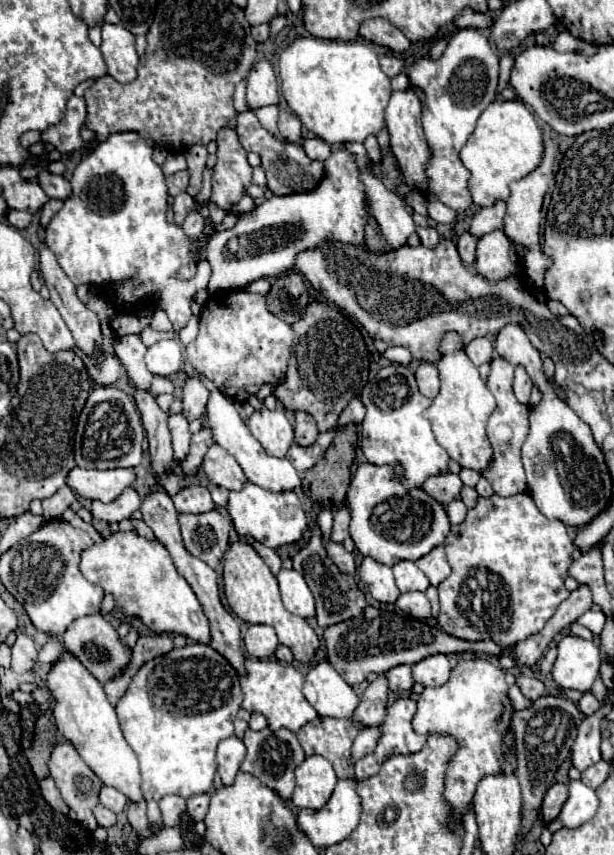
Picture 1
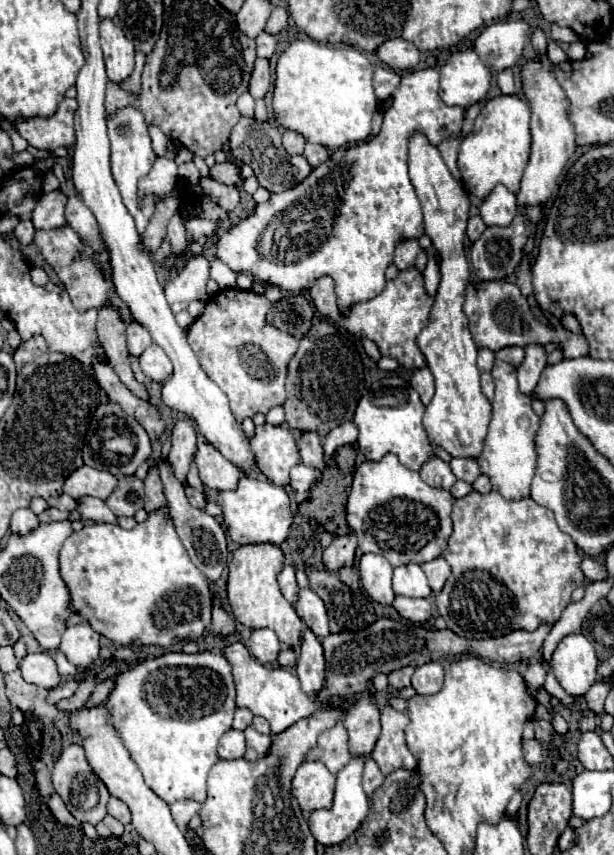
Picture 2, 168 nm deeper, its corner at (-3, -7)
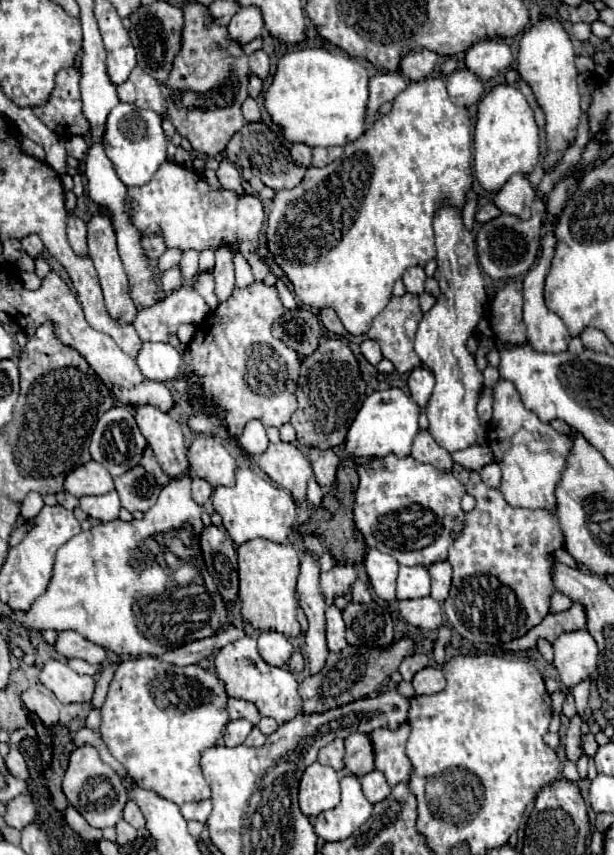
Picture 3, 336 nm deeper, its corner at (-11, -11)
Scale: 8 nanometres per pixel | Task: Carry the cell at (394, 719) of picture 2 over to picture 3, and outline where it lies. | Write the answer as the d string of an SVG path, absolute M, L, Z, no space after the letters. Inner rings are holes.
M403 722L397 730L379 728L371 732L371 742L375 748L375 768L379 768L391 786L397 782L409 782L413 774L413 764L405 754L405 742L411 726Z

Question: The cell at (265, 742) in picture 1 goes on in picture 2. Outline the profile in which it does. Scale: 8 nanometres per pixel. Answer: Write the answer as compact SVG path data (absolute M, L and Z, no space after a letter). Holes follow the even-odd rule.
M247 726L243 732L245 732L245 740L247 740L247 750L245 750L247 760L257 760L257 758L261 758L261 756L265 756L269 752L271 736L259 734L251 726Z

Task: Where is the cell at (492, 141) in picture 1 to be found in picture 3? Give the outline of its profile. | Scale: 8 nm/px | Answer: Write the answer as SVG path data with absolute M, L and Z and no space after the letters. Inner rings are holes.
M501 84L483 96L475 124L475 176L483 190L497 192L513 174L529 176L539 162L539 128L533 108L519 88Z

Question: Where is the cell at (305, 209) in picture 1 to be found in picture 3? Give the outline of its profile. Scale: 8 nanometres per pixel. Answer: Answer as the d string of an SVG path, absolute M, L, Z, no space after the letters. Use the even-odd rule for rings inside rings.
M423 78L419 82L411 82L409 88L405 88L395 100L393 110L385 116L379 116L377 122L355 142L345 146L345 152L339 160L331 162L325 168L309 168L305 178L297 188L291 190L279 190L273 198L273 208L267 218L267 250L273 254L275 264L287 274L287 278L293 284L293 290L299 300L303 300L309 306L315 308L333 308L347 328L349 334L363 334L369 330L371 320L389 304L393 298L393 284L401 278L401 274L415 264L425 266L427 260L435 258L435 238L433 238L433 216L441 204L455 204L457 208L463 208L465 204L465 192L471 188L471 120L469 112L463 106L457 106L449 100L445 80L443 78Z

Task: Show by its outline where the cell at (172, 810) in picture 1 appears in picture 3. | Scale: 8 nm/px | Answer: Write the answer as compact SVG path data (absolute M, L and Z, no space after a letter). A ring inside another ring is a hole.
M201 800L201 802L189 802L181 806L181 814L185 820L197 820L203 822L207 820L207 816L211 814L211 800Z

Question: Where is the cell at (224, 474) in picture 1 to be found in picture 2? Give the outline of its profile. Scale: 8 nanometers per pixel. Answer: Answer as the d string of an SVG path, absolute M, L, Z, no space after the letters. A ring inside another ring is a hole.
M199 442L197 452L195 452L195 464L199 470L201 482L209 490L235 490L237 488L237 480L241 476L239 468L231 464L219 450L215 450L215 446L207 442Z

